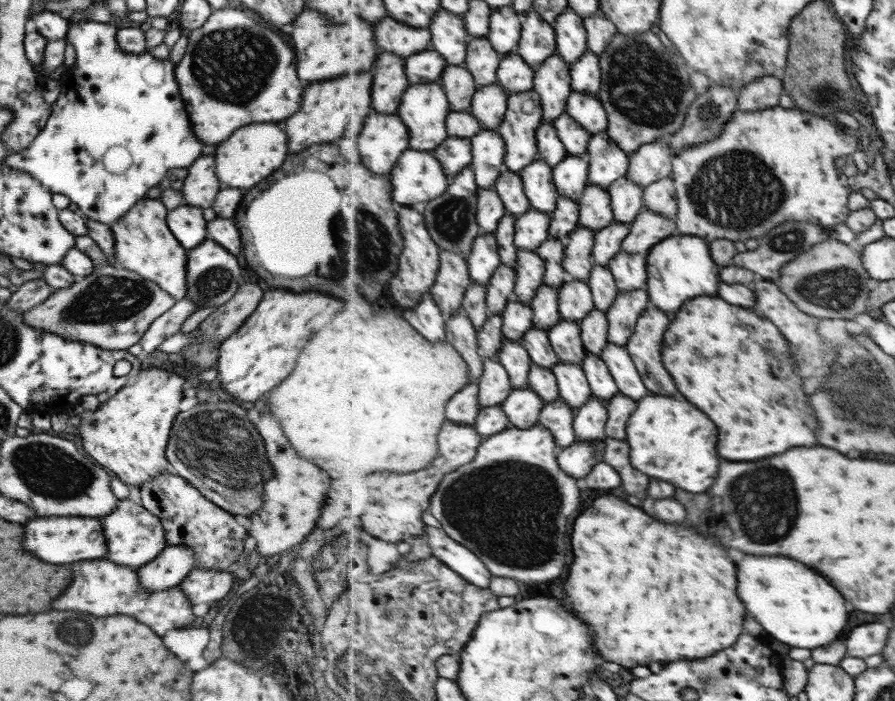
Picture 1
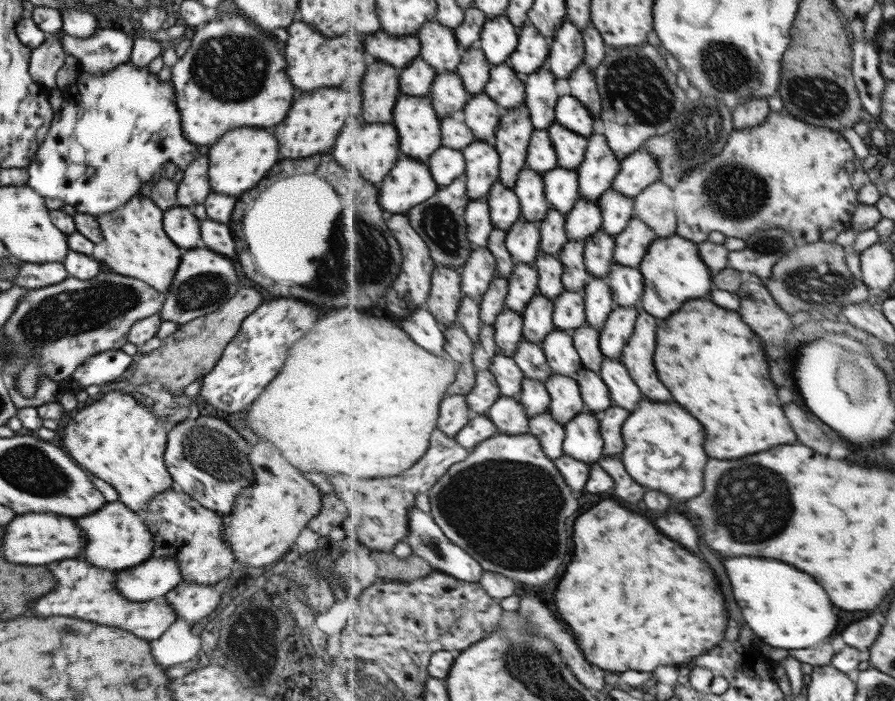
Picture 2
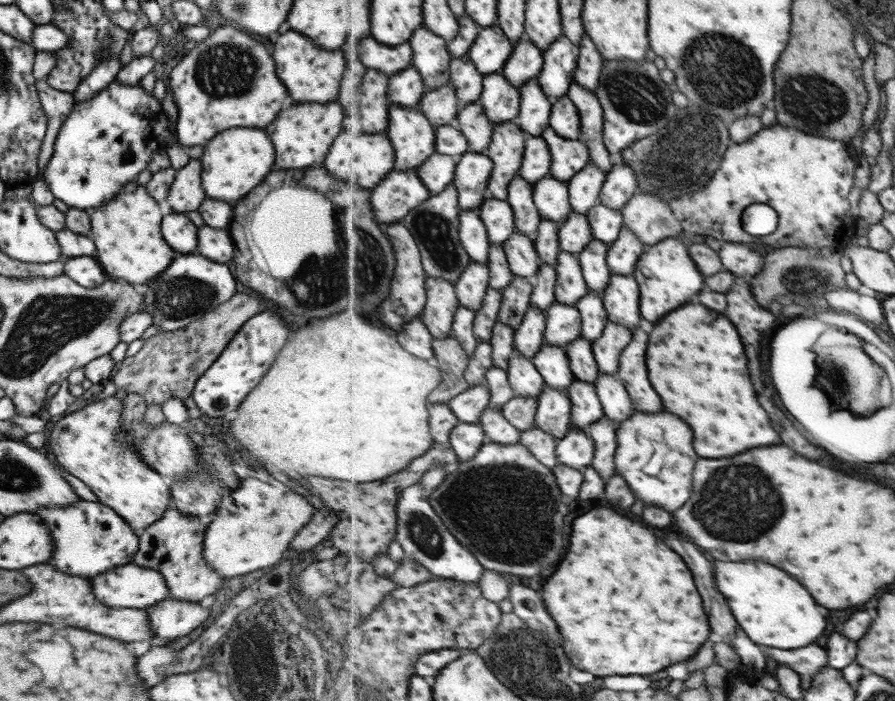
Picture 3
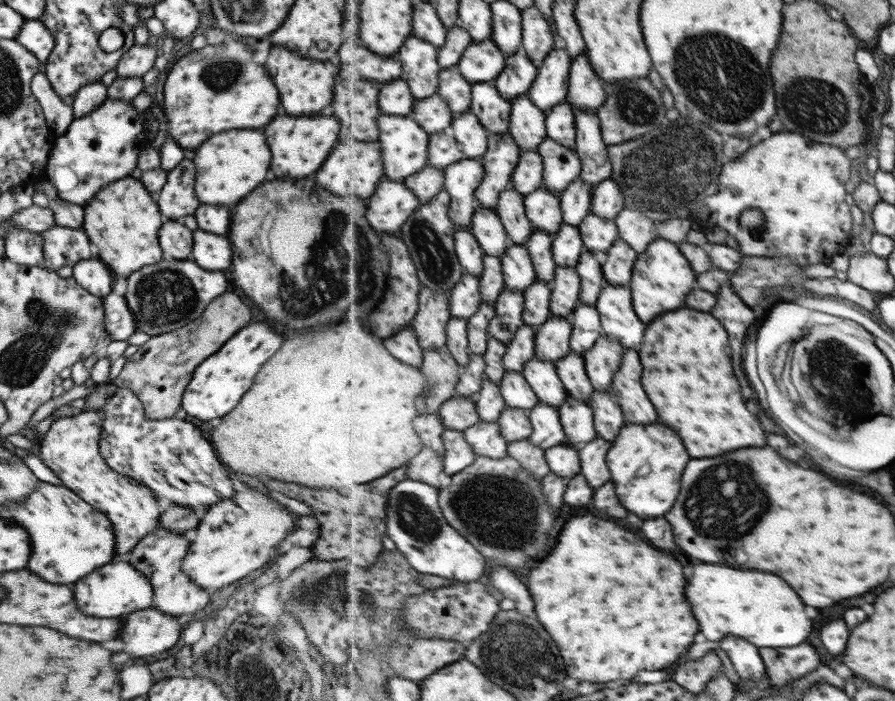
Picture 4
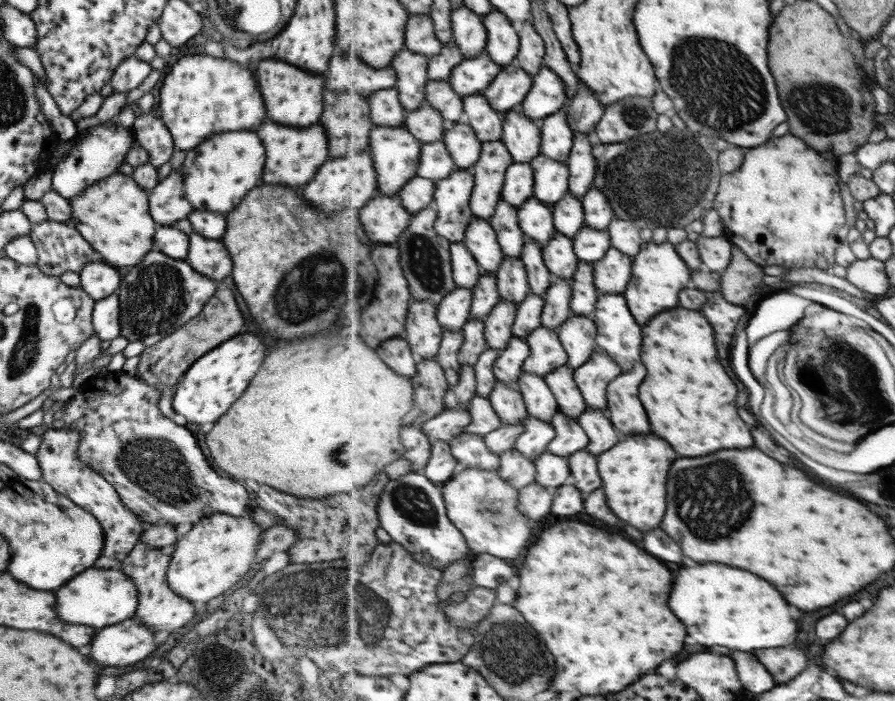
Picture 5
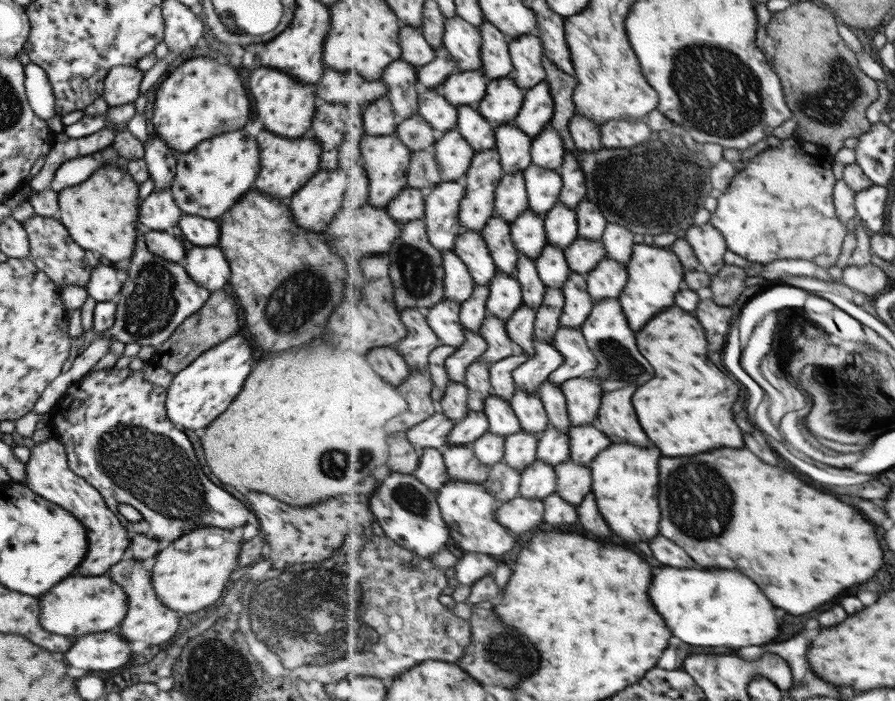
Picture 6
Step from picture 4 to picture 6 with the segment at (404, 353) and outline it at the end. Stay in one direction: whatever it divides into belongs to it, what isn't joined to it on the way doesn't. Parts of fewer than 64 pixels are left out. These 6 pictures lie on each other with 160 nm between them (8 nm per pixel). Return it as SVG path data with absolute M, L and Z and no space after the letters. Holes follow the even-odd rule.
M396 346L377 347L367 354L368 361L374 369L387 381L397 385L404 384L410 377L410 364L404 359Z

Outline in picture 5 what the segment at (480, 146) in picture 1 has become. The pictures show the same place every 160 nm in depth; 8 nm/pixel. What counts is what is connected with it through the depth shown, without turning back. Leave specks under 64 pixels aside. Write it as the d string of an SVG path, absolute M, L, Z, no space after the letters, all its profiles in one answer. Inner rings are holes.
M472 169L453 171L447 178L437 181L433 206L438 210L435 230L452 243L463 242L473 220L471 197L476 188L476 175Z

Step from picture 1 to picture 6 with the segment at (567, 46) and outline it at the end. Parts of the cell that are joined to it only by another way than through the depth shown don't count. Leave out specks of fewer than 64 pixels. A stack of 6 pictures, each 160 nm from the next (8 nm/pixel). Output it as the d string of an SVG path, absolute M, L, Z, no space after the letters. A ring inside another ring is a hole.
M547 80L535 88L525 90L525 101L515 124L533 138L537 138L552 122L555 114L555 99Z

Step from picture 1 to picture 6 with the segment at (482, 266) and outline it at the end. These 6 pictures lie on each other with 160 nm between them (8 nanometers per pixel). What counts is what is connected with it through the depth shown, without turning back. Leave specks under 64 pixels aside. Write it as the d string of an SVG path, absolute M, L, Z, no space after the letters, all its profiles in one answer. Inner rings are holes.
M451 299L438 302L426 310L427 320L439 338L442 338L443 344L454 346L456 349L463 346L466 341L461 314L462 304Z

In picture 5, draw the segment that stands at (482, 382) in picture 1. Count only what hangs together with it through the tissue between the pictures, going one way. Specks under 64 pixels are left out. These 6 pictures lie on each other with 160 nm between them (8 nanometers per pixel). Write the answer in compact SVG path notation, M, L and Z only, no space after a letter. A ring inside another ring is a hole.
M449 408L428 420L422 430L429 436L429 440L445 440L451 442L465 432L471 425L472 416L465 409Z

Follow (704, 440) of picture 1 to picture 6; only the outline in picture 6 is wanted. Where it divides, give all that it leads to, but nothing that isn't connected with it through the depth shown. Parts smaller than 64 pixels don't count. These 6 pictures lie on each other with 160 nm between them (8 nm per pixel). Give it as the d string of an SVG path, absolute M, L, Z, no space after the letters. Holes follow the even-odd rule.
M611 444L589 465L594 474L592 494L595 494L601 514L619 536L631 542L649 542L659 534L661 504L659 504L659 460L657 446L641 448L633 444Z

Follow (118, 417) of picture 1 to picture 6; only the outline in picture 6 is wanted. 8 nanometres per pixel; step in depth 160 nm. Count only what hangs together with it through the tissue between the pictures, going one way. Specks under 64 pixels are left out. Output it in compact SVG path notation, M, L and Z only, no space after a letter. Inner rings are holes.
M49 438L44 442L34 444L29 449L29 458L25 463L25 488L37 493L46 501L63 507L70 512L86 530L88 547L86 556L74 574L79 576L99 576L105 574L110 566L125 558L130 543L127 531L122 527L118 517L107 508L104 498L93 486L77 476L66 463L64 446L57 440Z

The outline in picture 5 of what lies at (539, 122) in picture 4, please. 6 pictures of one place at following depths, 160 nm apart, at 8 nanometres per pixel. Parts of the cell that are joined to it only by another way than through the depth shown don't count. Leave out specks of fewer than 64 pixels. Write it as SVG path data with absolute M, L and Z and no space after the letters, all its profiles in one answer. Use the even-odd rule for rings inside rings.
M520 108L504 114L503 128L502 141L514 156L515 163L530 163L542 153L542 127L539 122L529 118Z

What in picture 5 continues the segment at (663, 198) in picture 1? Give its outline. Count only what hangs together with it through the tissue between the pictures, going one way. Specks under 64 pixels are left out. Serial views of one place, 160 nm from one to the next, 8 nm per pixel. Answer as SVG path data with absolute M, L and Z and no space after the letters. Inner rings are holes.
M617 216L611 221L608 229L612 246L622 250L625 254L636 257L642 252L642 245L645 244L641 230L643 229L638 223Z

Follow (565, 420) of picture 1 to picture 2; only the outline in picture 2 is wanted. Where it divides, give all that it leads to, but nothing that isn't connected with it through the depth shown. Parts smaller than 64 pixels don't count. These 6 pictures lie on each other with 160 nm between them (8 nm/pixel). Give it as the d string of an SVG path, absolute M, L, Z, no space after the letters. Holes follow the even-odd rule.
M549 410L530 418L531 431L545 449L551 460L562 458L566 438L566 426L560 423Z

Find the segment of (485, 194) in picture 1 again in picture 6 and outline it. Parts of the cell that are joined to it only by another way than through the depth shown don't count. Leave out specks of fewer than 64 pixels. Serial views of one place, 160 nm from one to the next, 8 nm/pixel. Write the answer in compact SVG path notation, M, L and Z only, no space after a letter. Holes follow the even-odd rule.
M453 250L444 252L446 268L446 298L463 304L471 298L476 287L473 275L463 259Z

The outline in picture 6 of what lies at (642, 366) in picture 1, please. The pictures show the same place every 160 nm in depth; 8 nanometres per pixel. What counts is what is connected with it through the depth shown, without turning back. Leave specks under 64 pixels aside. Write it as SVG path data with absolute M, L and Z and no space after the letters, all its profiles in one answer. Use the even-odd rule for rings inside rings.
M626 386L621 390L604 393L602 409L599 411L597 424L601 431L611 438L611 442L631 442L637 446L649 446L651 440L647 438L635 406L633 394L637 386Z

